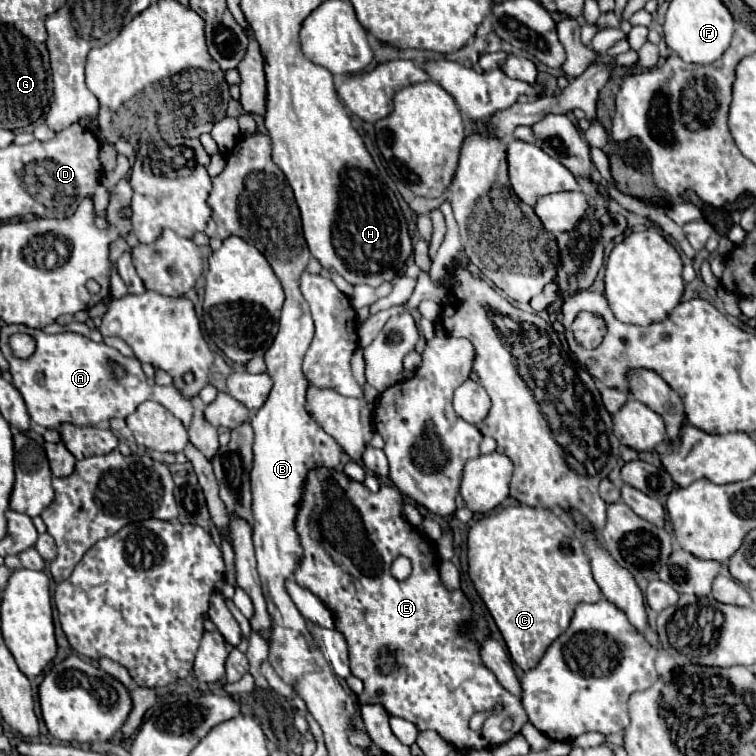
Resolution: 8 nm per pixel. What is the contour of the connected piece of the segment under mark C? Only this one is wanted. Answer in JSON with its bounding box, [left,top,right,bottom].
[467,506,603,670]

